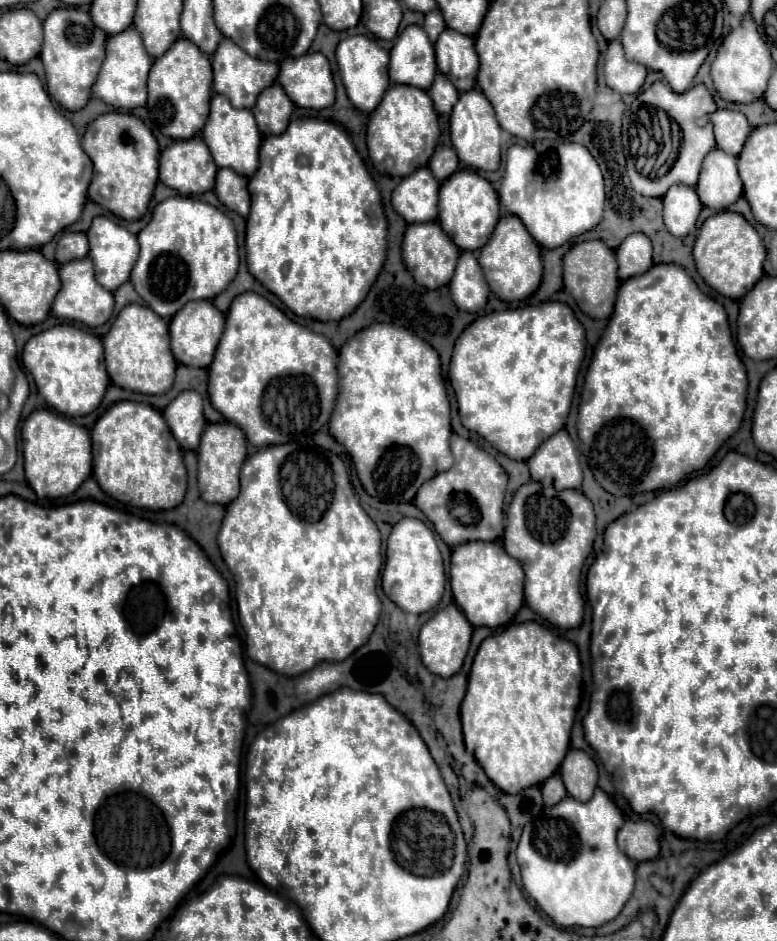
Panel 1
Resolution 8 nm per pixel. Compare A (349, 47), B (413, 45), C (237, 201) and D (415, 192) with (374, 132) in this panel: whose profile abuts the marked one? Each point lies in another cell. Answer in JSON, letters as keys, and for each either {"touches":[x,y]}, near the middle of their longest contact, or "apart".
{"A":{"touches":[381,98]},"B":{"touches":[410,85]},"C":"apart","D":{"touches":[412,171]}}

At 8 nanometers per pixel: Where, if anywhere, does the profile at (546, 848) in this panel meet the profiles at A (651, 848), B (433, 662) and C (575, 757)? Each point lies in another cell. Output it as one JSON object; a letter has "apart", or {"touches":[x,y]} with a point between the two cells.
{"A":{"touches":[619,848]},"B":"apart","C":{"touches":[582,801]}}

